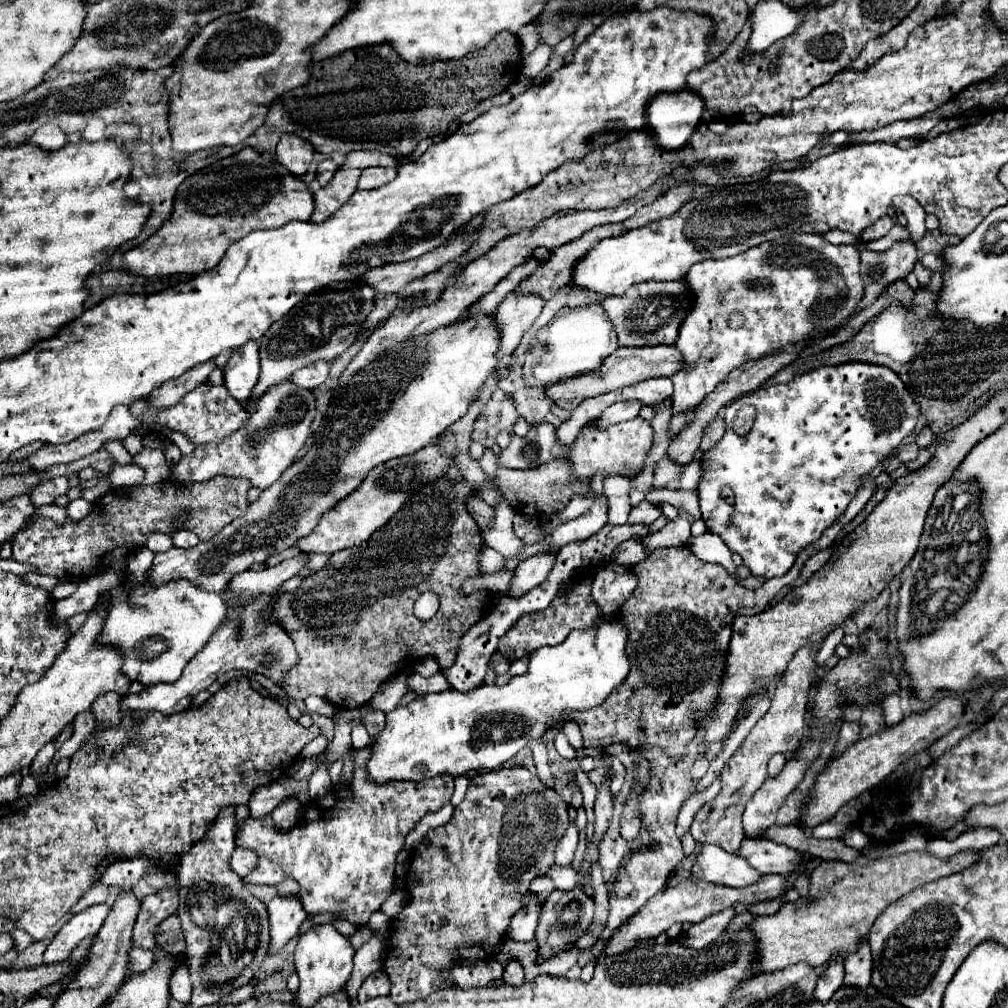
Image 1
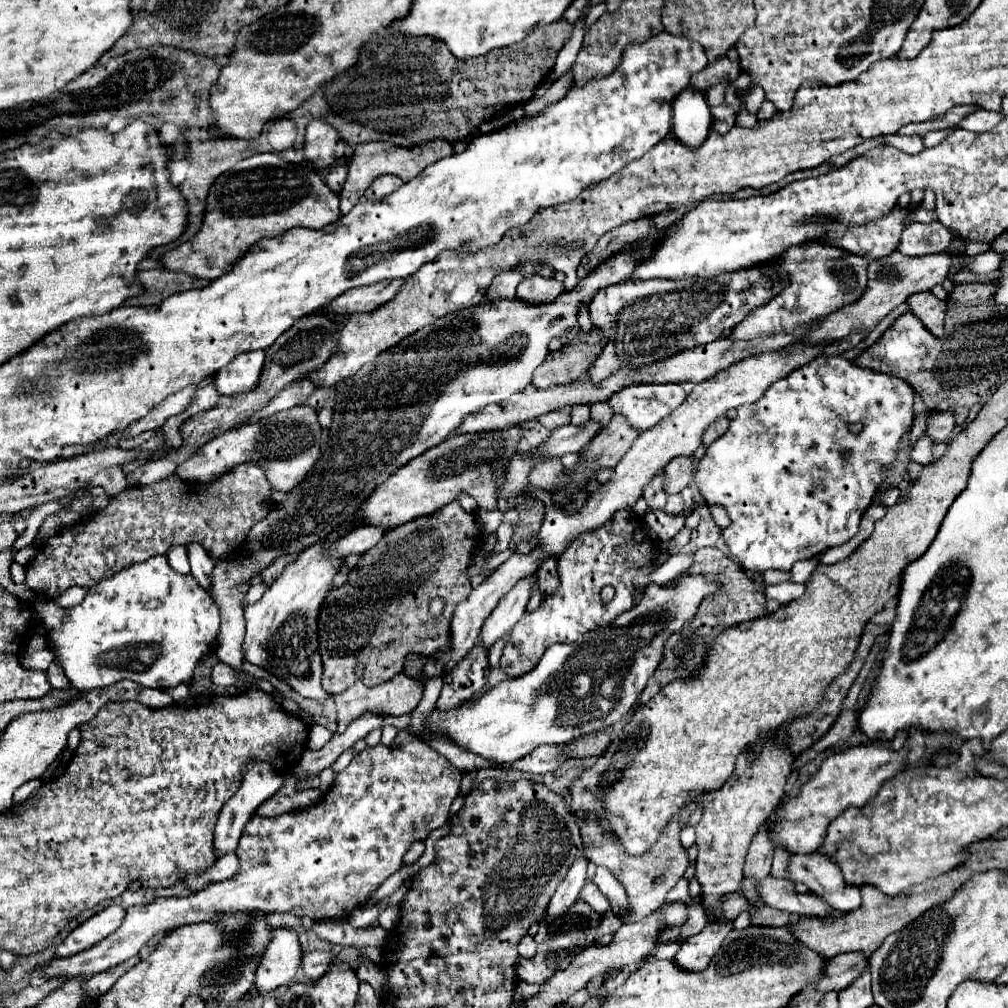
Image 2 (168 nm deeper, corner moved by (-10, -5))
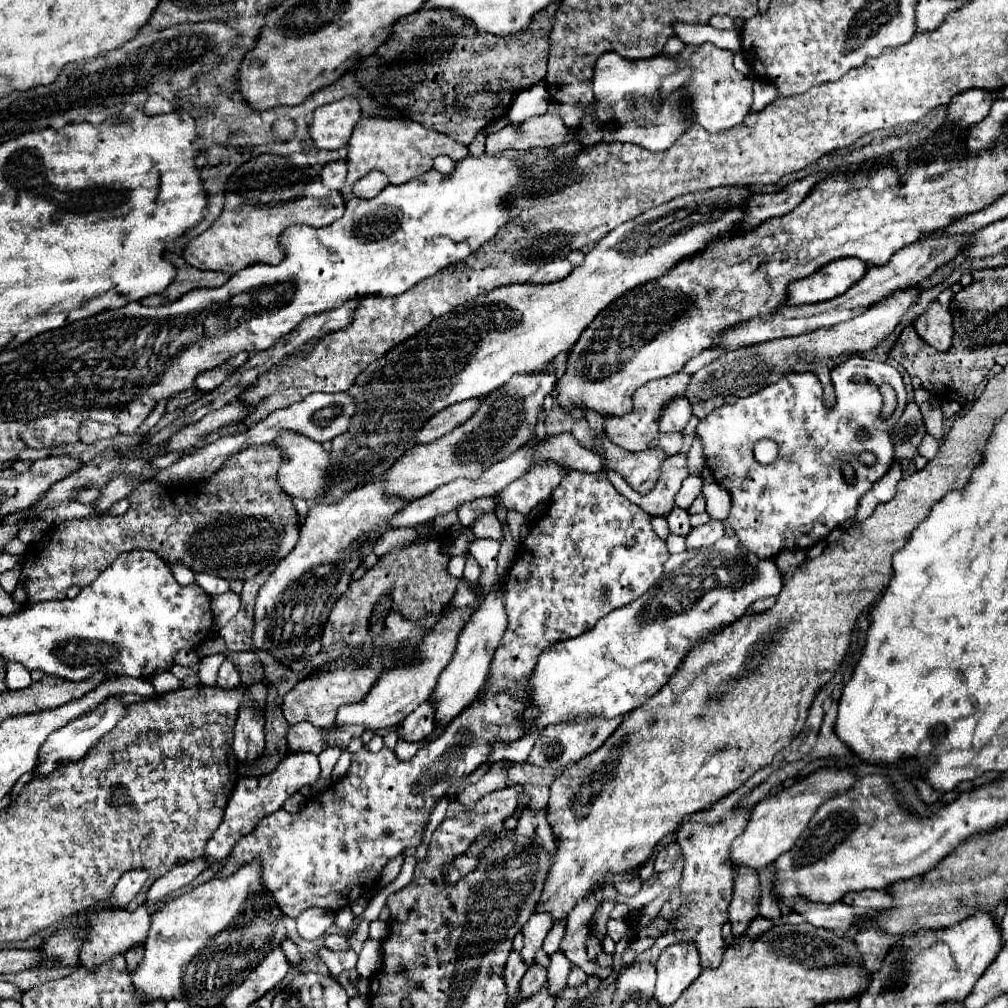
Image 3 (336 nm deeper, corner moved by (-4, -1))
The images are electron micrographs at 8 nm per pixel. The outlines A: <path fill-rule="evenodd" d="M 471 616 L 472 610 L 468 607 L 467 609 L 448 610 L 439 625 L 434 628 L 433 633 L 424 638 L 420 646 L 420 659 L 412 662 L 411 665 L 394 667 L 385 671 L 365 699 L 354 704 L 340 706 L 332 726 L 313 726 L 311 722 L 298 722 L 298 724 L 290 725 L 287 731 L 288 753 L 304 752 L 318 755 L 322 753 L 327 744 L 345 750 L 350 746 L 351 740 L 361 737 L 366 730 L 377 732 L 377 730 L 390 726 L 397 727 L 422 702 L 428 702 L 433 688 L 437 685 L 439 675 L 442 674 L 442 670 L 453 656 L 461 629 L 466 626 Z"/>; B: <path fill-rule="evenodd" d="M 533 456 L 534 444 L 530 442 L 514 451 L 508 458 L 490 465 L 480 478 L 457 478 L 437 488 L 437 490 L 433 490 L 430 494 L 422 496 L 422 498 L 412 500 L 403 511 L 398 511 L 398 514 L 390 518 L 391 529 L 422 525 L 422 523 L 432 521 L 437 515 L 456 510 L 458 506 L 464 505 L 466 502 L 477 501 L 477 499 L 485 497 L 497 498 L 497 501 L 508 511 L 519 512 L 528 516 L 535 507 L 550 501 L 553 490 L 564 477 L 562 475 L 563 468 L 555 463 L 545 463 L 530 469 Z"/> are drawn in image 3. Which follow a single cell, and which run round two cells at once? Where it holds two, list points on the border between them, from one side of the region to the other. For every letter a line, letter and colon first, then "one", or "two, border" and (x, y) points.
A: one
B: two, border (529, 470), (513, 480), (497, 497)

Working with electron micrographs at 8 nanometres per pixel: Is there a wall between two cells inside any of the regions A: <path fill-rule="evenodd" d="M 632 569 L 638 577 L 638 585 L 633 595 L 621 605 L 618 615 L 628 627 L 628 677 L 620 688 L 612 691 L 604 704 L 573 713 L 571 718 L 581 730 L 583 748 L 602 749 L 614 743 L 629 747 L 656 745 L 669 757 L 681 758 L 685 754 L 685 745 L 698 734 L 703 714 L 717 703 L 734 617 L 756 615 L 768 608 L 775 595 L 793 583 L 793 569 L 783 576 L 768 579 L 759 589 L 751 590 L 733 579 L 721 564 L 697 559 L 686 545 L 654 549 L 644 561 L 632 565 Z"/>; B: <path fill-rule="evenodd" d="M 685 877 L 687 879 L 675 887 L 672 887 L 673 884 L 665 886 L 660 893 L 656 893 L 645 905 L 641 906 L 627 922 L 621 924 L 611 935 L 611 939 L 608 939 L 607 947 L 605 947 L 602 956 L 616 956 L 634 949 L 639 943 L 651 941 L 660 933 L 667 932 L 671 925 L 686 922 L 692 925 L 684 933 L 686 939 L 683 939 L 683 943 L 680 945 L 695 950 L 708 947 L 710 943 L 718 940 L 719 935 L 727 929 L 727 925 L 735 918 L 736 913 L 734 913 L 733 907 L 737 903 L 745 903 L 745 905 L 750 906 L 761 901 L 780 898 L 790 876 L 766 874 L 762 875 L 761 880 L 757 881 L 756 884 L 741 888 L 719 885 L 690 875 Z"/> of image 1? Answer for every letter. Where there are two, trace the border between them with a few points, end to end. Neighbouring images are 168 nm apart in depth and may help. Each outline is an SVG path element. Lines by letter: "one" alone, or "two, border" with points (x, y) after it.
A: one
B: two, border (732, 908), (724, 908), (692, 924)

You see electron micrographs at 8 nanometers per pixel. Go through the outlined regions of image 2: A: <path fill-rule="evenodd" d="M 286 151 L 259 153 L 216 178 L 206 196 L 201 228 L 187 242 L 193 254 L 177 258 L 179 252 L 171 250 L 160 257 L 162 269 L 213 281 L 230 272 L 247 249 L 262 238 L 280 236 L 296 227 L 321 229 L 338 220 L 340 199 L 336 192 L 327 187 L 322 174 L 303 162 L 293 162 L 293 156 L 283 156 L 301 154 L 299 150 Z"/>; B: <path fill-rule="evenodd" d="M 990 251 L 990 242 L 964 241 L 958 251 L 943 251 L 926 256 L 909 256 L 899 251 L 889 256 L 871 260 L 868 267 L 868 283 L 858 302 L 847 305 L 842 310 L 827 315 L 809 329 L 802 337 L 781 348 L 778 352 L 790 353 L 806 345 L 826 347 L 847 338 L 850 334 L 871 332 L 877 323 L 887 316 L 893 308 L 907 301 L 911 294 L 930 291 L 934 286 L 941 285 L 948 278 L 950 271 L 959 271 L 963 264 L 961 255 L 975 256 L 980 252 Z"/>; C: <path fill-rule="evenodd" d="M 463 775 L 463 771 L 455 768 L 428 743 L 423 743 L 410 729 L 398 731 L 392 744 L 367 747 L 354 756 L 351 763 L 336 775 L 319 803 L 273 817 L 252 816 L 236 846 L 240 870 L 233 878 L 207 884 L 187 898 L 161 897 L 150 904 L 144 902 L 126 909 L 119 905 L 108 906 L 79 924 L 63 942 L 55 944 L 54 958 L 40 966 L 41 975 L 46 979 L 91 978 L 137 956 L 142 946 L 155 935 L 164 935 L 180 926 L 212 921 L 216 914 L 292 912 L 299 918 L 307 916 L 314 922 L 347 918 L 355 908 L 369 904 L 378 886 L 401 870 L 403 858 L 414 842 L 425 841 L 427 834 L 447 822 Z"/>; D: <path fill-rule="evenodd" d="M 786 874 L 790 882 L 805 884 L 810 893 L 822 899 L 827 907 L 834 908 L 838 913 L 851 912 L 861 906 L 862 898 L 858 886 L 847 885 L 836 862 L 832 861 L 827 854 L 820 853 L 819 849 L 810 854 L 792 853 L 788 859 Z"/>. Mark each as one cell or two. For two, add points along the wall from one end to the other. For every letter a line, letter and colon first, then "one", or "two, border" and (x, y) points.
A: one
B: one
C: two, border (126, 909), (119, 927), (100, 941), (66, 957), (54, 957)
D: one

